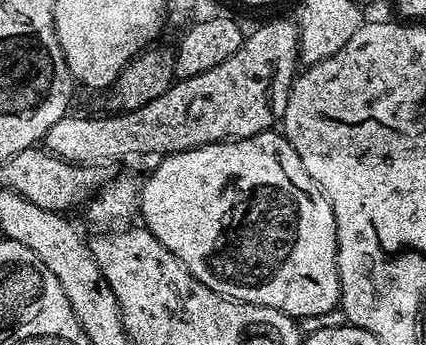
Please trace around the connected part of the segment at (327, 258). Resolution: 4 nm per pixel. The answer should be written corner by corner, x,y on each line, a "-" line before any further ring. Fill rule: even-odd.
272,129
257,133
248,139
206,143
188,151
174,151
171,155
162,156
156,163
159,164
152,169
151,176
144,183
142,181
138,188
137,211
139,215
143,214
142,226
151,231
153,237
157,237
157,241
161,241
161,245
165,245
165,249
169,249
169,253
173,253
173,257
177,257
177,261
181,261
185,269
189,269
189,273
197,277
197,281
201,281
217,294
227,296
228,299
234,299
240,303
252,303
254,307
272,307
299,321
304,321
303,319
309,318
310,315
327,315
331,310
339,307
337,227
333,209
323,195
323,190
313,181
313,177
305,173
305,165
301,165
301,157
297,157
293,145
289,145
289,141
282,133
-
247,227
255,227
255,231
279,231
279,239
291,239
291,247
287,247
287,255
283,255
283,247
279,247
279,255
275,255
275,247
271,247
271,251
255,251
255,255
251,255
251,231
247,231

